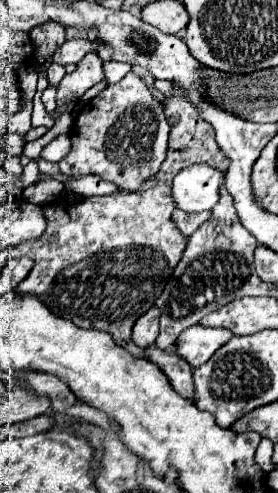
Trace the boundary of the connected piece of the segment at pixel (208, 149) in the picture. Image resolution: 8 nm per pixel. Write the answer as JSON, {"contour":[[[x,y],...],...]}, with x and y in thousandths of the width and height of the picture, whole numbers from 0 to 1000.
{"contour":[[[629,178],[629,195],[601,199],[586,211],[594,211],[594,235],[615,252],[608,308],[601,308],[601,325],[586,329],[586,341],[536,369],[615,373],[622,357],[687,333],[752,333],[752,337],[809,349],[817,320],[802,316],[802,308],[788,308],[788,296],[773,292],[766,260],[737,243],[716,243],[716,231],[701,227],[701,219],[687,219],[687,211],[673,211],[673,203],[658,203],[658,195],[644,195],[644,178]]]}

